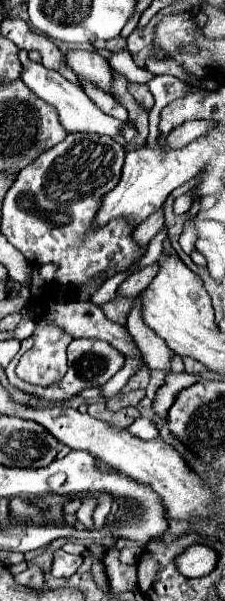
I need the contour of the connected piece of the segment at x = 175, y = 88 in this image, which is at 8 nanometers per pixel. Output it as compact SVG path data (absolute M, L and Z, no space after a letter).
M159 75L148 84L150 92L154 94L156 98L156 104L154 104L152 110L149 112L149 135L146 140L146 144L149 148L156 148L156 138L158 137L158 123L160 121L160 112L166 106L170 104L172 100L176 98L182 98L188 90L198 90L198 88L192 88L192 86L186 86L182 82L178 82L178 78L170 75Z

